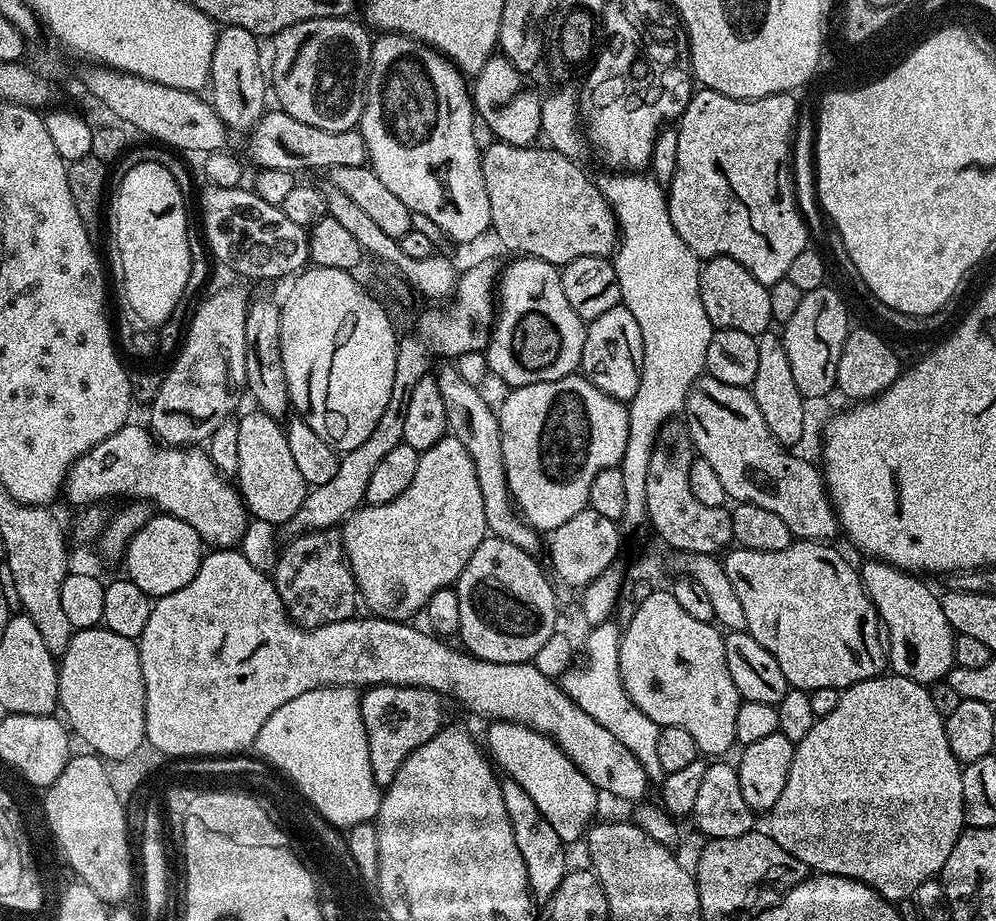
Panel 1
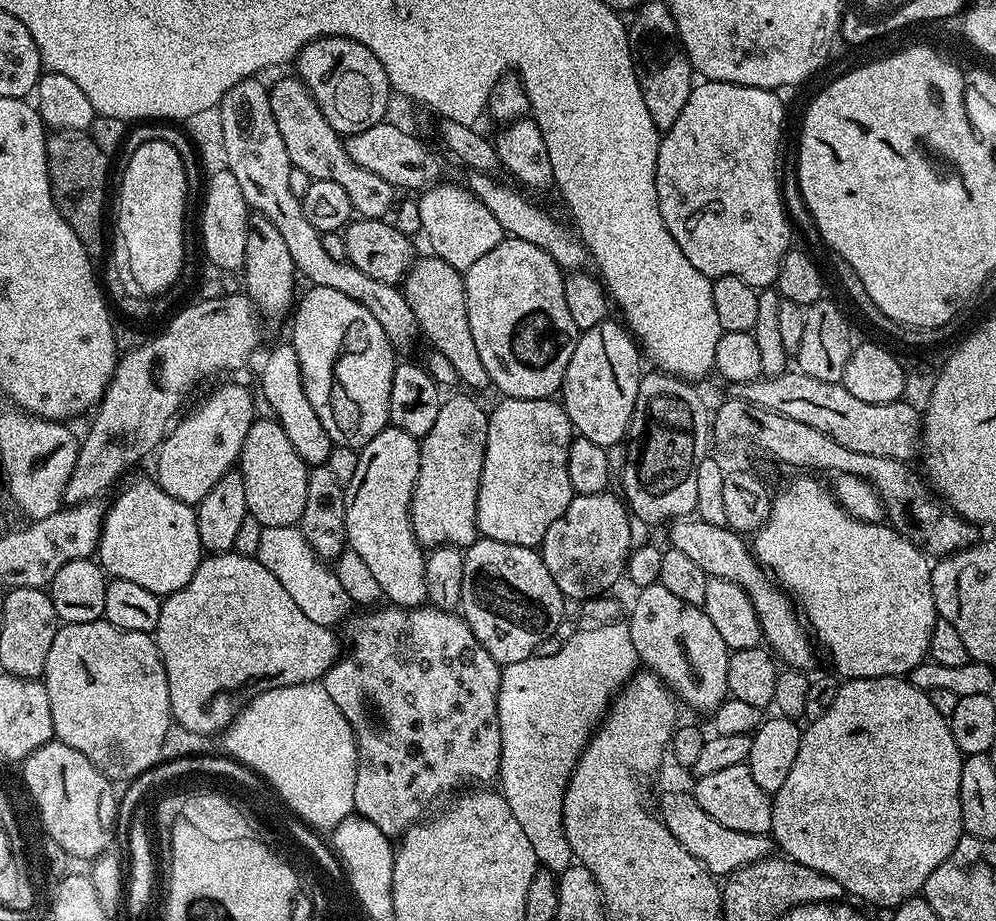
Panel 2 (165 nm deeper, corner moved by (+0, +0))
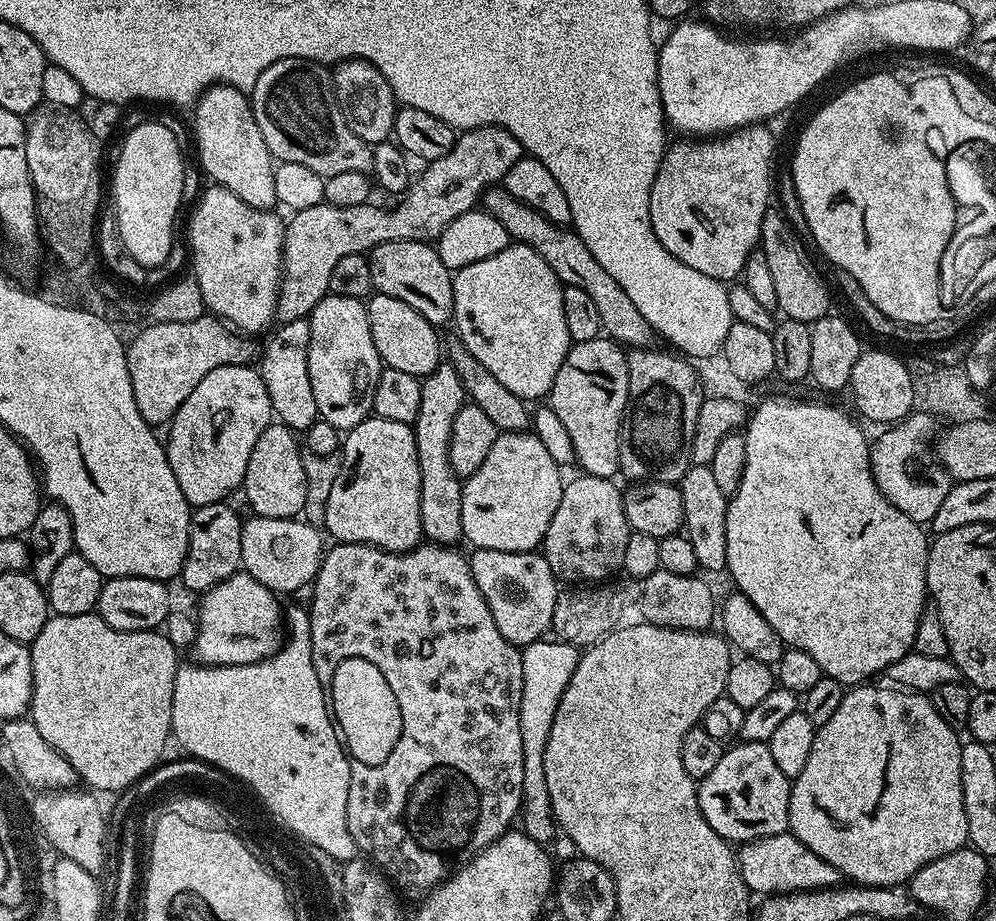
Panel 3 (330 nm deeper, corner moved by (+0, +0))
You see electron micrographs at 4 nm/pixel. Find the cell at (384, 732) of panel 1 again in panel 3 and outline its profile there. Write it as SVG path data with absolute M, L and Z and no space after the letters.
M336 542L323 553L321 564L315 579L310 584L312 590L312 608L308 612L310 618L310 638L312 639L312 657L314 670L318 674L318 682L324 691L324 699L330 699L328 686L334 686L334 678L338 670L338 662L342 660L362 660L382 676L386 686L390 688L398 716L400 728L398 736L384 756L384 760L376 764L348 764L350 766L350 790L346 798L346 822L350 834L354 838L357 849L371 860L397 889L417 888L420 894L441 884L458 866L468 863L472 857L483 852L492 843L513 827L512 819L522 812L524 795L522 794L522 726L520 714L514 697L522 694L522 658L521 649L510 643L494 626L494 618L490 608L486 606L478 586L472 577L472 566L467 555L463 556L456 546L445 546L439 542L421 542L409 552L388 552L385 548L376 548L373 544L345 544Z

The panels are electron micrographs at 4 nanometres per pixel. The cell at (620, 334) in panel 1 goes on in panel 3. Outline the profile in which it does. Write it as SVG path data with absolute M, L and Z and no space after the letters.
M615 340L573 343L554 378L550 405L574 442L576 464L587 475L615 477L620 472L620 421L628 406L628 357Z

